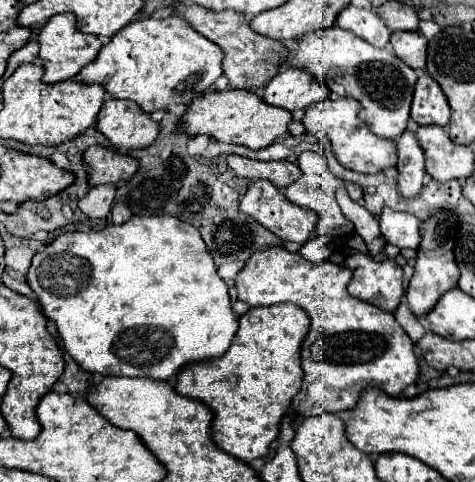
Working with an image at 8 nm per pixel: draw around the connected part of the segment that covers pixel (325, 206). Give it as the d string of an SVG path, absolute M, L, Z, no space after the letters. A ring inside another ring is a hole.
M302 152L298 156L298 166L302 170L302 176L292 186L286 188L286 198L292 204L296 204L296 206L302 206L306 210L316 212L316 216L320 220L320 232L318 234L326 234L326 236L348 236L348 234L352 234L354 226L346 220L346 216L340 212L340 206L336 204L336 190L338 188L346 188L348 196L354 202L358 202L362 198L362 188L356 186L356 184L352 184L352 182L344 182L344 180L336 178L330 172L324 156L318 154L318 152Z

